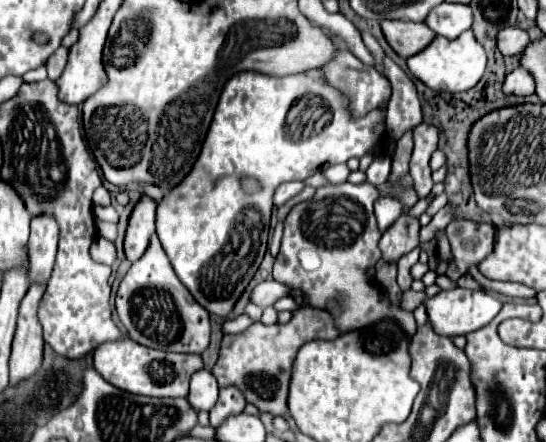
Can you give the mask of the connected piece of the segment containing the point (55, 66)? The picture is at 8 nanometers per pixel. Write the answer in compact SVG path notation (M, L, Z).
M59 47L45 63L47 67L47 73L49 73L49 79L51 81L57 81L65 69L65 63L67 63L67 49L65 47Z

